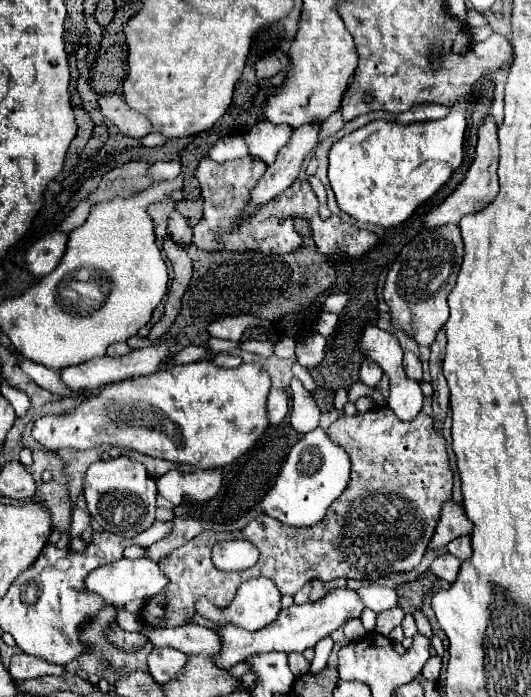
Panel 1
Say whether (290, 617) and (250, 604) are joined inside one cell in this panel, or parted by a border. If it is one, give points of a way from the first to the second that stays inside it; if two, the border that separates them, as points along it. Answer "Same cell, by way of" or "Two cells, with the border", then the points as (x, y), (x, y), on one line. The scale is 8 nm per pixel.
Two cells, with the border (216, 625), (231, 623), (234, 624), (234, 627), (241, 627), (248, 631), (260, 630), (275, 622), (276, 617), (278, 617), (282, 610)

